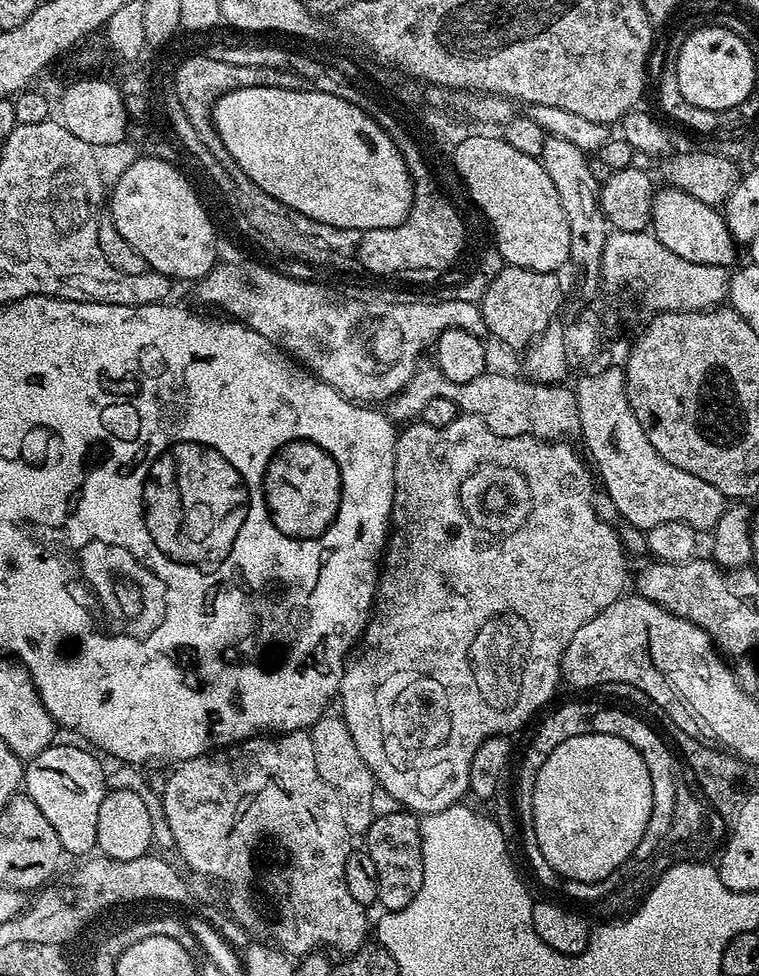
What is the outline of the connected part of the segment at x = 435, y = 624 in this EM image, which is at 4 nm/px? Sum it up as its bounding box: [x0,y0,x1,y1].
[338,414,628,814]

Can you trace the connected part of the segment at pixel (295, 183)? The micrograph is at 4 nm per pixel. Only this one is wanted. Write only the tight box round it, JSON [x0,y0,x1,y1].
[214,88,412,230]

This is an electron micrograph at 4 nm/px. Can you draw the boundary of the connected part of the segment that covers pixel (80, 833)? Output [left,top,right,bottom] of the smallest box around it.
[23,742,106,858]

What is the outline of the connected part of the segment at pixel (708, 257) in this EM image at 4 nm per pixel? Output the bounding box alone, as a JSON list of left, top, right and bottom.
[651,186,738,266]

